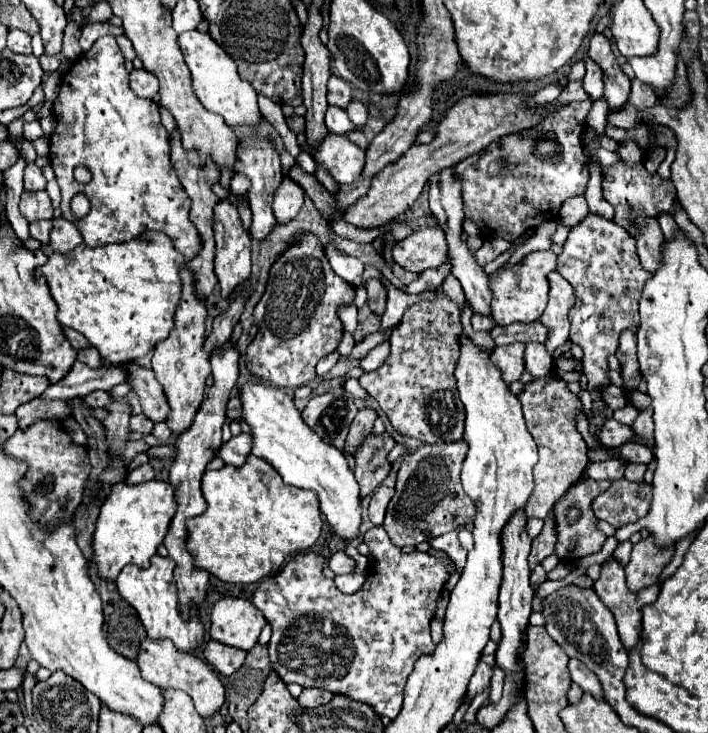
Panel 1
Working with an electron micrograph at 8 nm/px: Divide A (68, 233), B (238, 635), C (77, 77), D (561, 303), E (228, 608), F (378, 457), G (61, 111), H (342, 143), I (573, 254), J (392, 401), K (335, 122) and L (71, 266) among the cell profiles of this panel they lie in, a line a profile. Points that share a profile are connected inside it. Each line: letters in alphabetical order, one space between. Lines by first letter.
A
B E
C G
D
F
H
I
J
K
L

